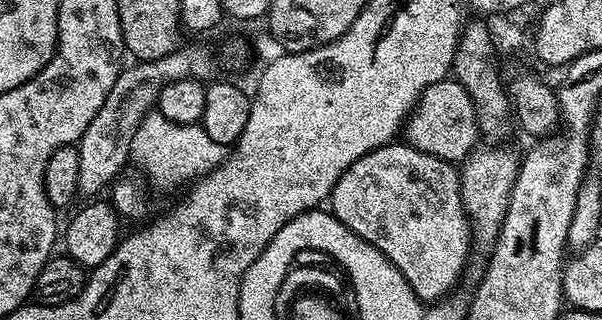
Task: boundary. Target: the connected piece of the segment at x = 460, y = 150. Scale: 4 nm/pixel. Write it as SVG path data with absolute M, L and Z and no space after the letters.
M444 79L425 87L414 109L408 113L401 133L406 144L412 145L417 151L437 155L437 159L452 163L470 157L481 141L473 99L469 99L469 91L465 91L465 87L454 79Z

